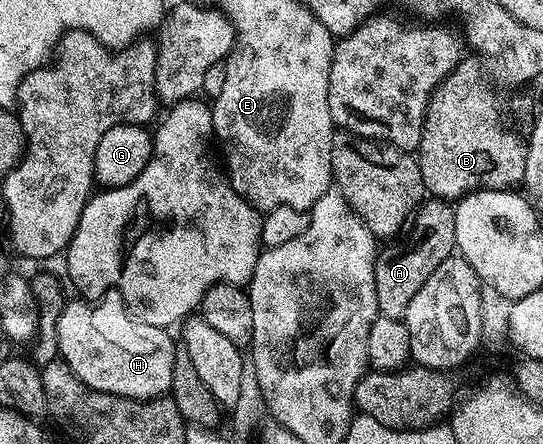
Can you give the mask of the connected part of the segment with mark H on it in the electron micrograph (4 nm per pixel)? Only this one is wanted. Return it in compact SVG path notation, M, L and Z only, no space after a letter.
M114 288L96 300L66 301L57 325L57 348L59 357L91 388L124 398L160 398L169 394L171 372L175 368L175 338L164 326L147 324L134 316L121 299L120 290Z

